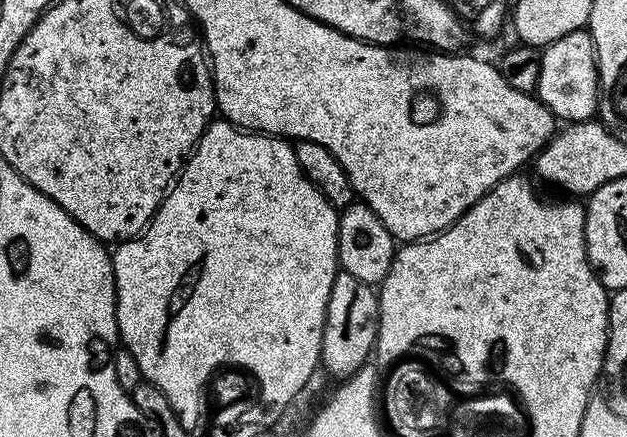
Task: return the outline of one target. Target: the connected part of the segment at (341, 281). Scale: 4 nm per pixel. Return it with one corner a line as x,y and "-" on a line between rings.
340,272
334,277
332,292
322,333
321,369
337,380
345,380
371,361
378,340
378,294
375,287
356,280
356,276

